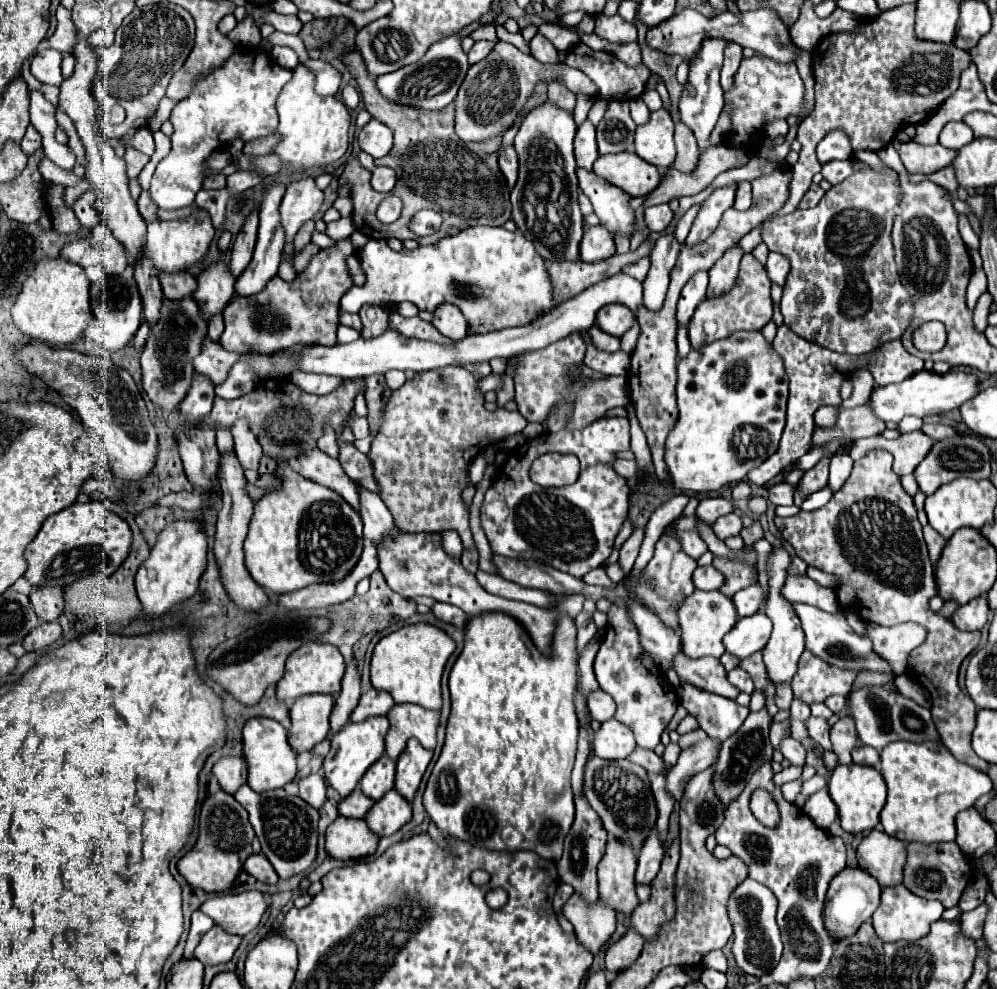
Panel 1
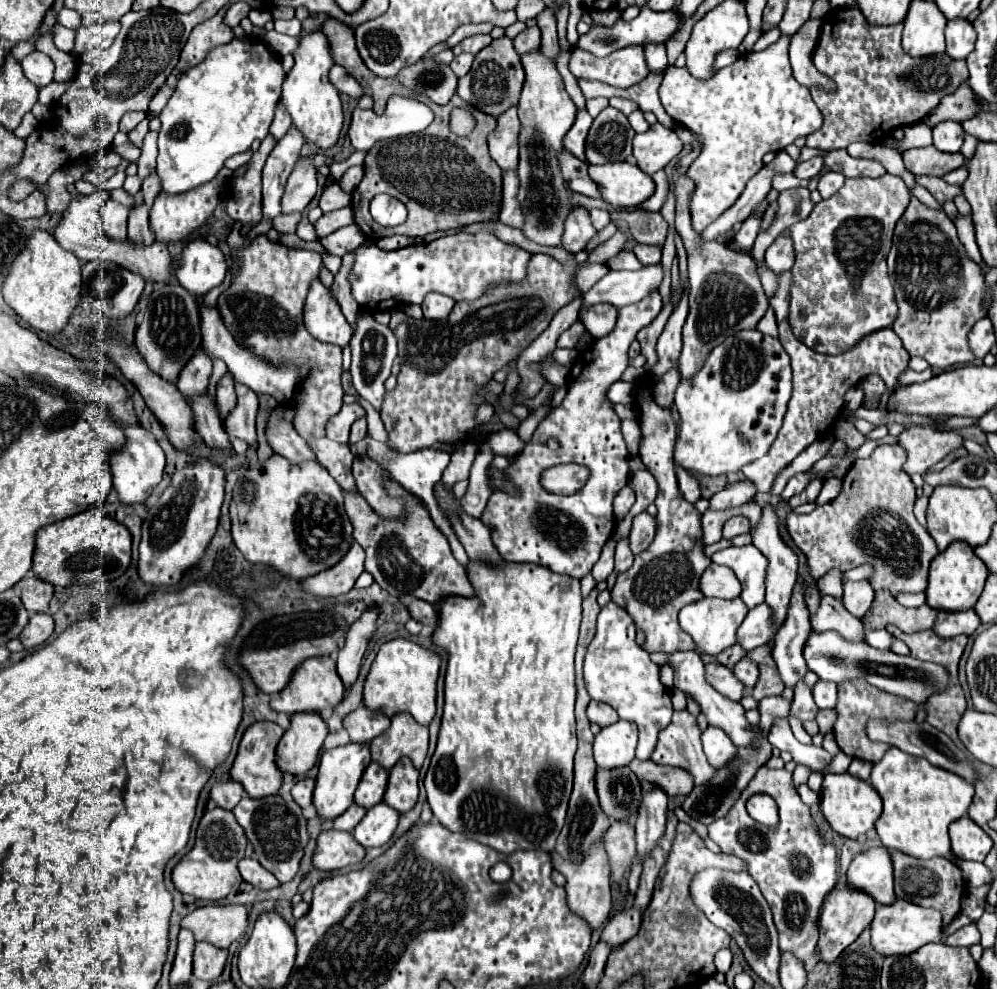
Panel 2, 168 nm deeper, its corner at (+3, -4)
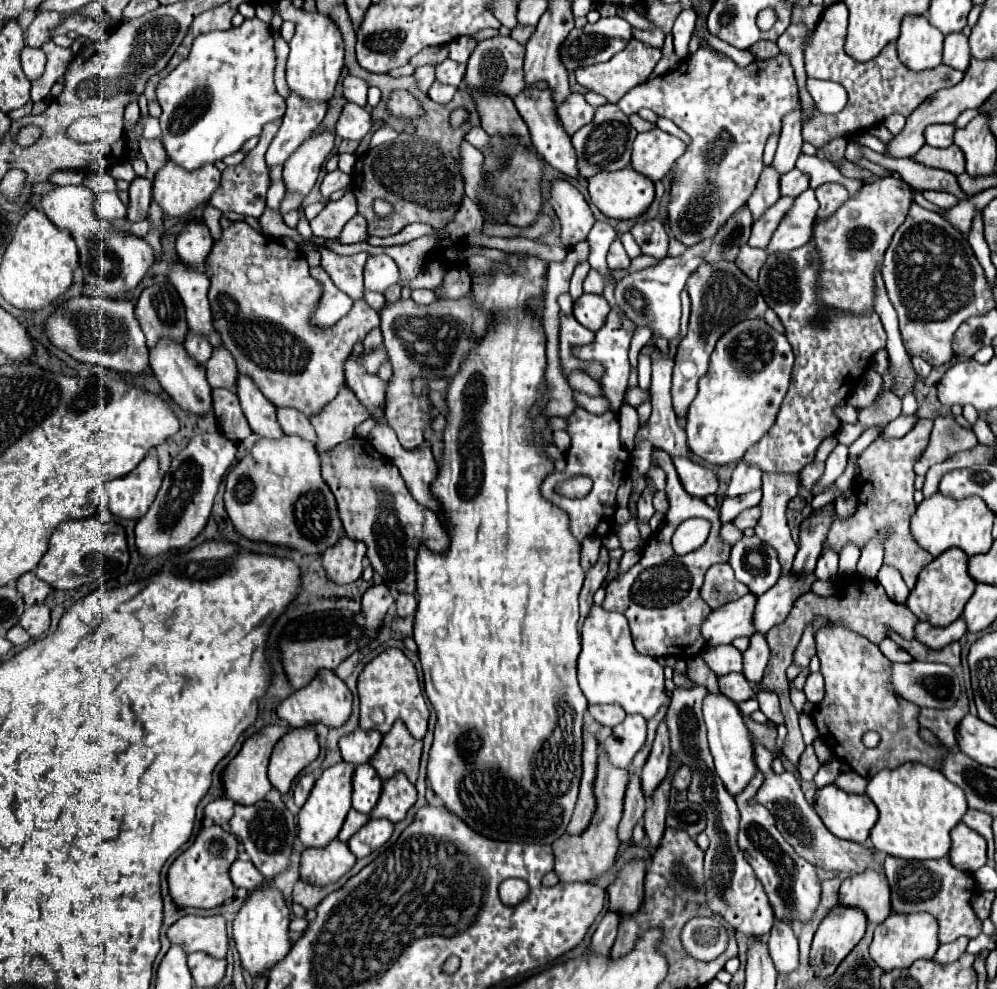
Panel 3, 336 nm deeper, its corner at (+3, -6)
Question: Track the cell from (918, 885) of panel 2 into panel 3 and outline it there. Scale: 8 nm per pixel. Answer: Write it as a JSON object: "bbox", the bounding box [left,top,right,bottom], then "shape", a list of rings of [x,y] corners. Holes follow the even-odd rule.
{"bbox":[885,857,981,943],"shape":[[[897,857],[885,859],[885,875],[891,887],[891,907],[895,913],[931,913],[939,923],[939,943],[955,941],[965,935],[969,939],[981,935],[981,919],[971,907],[971,897],[977,889],[971,873],[959,871],[949,863],[949,857],[929,861],[907,861]]]}

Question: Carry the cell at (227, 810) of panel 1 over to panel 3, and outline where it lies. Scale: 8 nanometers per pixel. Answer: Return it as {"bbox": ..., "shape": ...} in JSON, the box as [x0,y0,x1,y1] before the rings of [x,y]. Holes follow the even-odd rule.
{"bbox":[167,825,237,909],"shape":[[[211,825],[201,829],[195,843],[179,855],[167,873],[169,895],[173,897],[175,905],[179,907],[199,907],[199,909],[213,909],[223,905],[225,899],[233,897],[233,883],[229,877],[229,867],[237,859],[237,839],[221,829],[219,825]]]}

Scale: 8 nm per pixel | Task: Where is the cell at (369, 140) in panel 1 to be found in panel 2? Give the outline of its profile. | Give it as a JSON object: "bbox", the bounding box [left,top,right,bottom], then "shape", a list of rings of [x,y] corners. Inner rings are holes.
{"bbox":[349,95,433,151],"shape":[[[393,95],[391,101],[387,103],[387,109],[383,115],[375,115],[371,109],[369,111],[363,111],[363,109],[355,109],[353,111],[353,121],[351,121],[351,127],[349,127],[349,139],[353,141],[353,147],[357,151],[369,151],[373,149],[375,143],[383,141],[383,139],[393,139],[393,137],[401,137],[401,135],[411,135],[411,133],[419,133],[423,129],[427,129],[433,121],[433,111],[419,103],[419,101],[413,101],[413,99],[407,99],[407,97],[399,97],[399,95]]]}

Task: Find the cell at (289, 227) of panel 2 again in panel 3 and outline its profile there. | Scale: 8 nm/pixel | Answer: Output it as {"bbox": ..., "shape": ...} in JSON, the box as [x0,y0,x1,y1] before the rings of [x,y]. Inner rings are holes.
{"bbox":[279,193,301,213],"shape":[[[285,193],[285,197],[283,197],[283,201],[281,201],[281,207],[279,207],[279,211],[281,213],[287,213],[287,211],[293,211],[293,209],[297,209],[299,205],[301,205],[301,195],[289,195],[289,193]]]}

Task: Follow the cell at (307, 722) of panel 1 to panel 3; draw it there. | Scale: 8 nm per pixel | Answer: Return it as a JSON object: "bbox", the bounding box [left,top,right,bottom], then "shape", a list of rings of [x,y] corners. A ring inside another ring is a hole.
{"bbox":[269,727,319,795],"shape":[[[313,727],[289,729],[275,745],[269,763],[269,781],[273,789],[285,795],[293,779],[319,755],[317,733]]]}

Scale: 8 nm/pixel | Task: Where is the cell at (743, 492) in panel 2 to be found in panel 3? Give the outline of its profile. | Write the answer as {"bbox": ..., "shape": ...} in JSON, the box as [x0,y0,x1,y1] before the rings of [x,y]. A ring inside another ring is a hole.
{"bbox":[727,463,761,497],"shape":[[[737,463],[729,489],[727,489],[727,497],[735,497],[735,495],[743,495],[749,493],[753,489],[761,489],[761,469],[759,467],[749,467],[743,463]]]}

